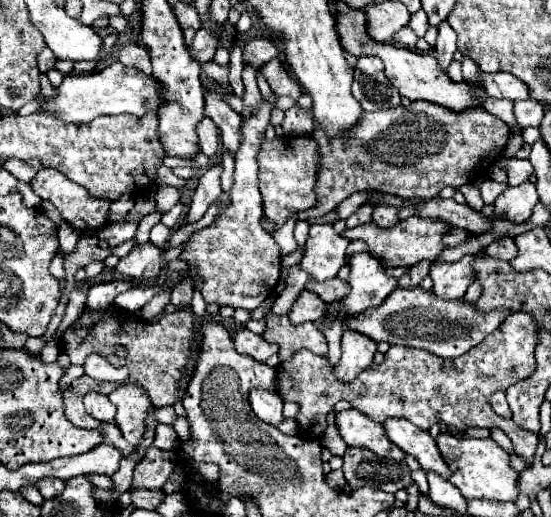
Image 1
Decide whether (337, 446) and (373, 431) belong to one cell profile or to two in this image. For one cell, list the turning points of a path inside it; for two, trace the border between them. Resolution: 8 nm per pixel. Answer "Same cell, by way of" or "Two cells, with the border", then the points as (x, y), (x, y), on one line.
Two cells, with the border (336, 413), (335, 426), (339, 431), (341, 438), (343, 438), (343, 440), (345, 440), (345, 442), (349, 446)

